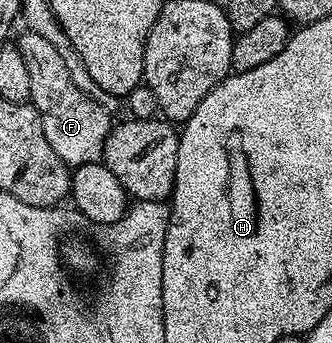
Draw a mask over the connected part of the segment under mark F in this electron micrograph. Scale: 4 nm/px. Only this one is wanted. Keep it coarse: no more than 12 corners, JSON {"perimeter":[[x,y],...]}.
{"perimeter":[[24,30],[29,102],[68,168],[98,163],[113,126],[57,49]]}

